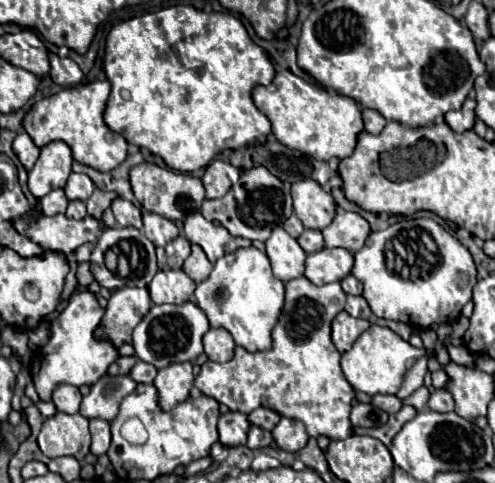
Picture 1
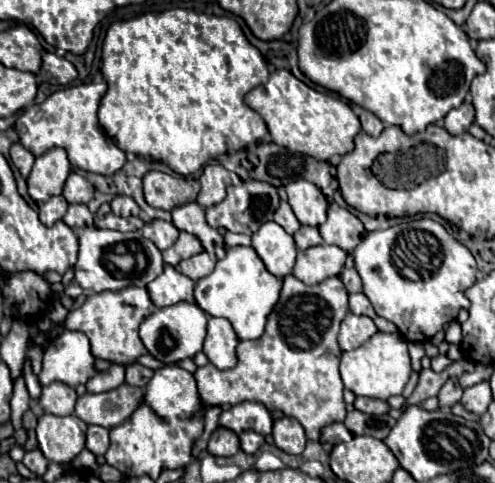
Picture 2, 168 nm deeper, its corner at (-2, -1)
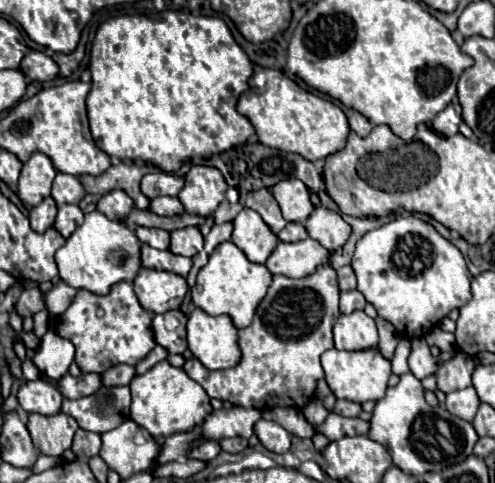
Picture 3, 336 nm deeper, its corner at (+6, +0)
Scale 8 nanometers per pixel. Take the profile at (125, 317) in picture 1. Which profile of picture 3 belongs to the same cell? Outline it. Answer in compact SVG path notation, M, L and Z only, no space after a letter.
M116 283L112 291L106 295L114 299L112 303L112 317L104 313L104 317L98 315L100 307L100 295L80 289L72 301L72 305L60 315L56 333L64 339L70 339L76 347L76 363L82 369L82 373L104 373L106 369L114 365L136 365L150 353L150 321L152 313L142 309L138 303L138 297L130 283Z

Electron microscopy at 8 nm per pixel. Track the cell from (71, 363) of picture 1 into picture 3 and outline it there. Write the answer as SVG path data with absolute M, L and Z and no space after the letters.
M48 331L42 337L40 351L34 355L32 363L38 367L38 371L44 377L58 381L68 373L68 367L74 361L74 353L76 353L76 347L68 339L60 337L54 331Z

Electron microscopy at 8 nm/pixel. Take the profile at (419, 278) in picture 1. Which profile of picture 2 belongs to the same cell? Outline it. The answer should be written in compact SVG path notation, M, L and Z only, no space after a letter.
M432 218L368 232L354 248L354 264L376 314L394 322L410 342L430 340L448 322L456 320L458 310L470 308L464 292L476 282L478 272L470 250Z

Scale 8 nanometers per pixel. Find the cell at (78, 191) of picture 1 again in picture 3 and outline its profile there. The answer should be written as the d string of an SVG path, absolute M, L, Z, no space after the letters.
M56 173L56 179L52 183L52 197L56 205L66 205L66 203L78 203L86 195L82 183L78 177L68 175L68 173Z

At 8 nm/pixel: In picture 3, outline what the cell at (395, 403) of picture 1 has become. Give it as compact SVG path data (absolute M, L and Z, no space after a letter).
M338 399L336 401L336 407L334 407L336 413L344 415L344 417L358 417L360 411L362 411L362 405L360 403L354 403L354 401L344 401L344 399Z

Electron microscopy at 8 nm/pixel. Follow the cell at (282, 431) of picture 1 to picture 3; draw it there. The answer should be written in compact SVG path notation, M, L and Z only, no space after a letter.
M260 419L256 423L256 435L260 431L260 443L272 451L272 453L286 453L290 449L290 441L292 441L292 435L278 423L274 421L266 421L266 419Z

